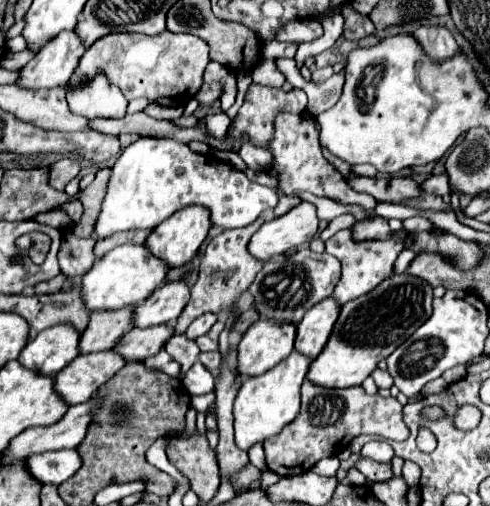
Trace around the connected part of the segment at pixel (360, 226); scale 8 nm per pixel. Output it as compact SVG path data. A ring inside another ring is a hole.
M371 217L367 221L357 221L353 227L353 239L385 239L389 235L389 223L383 217Z

